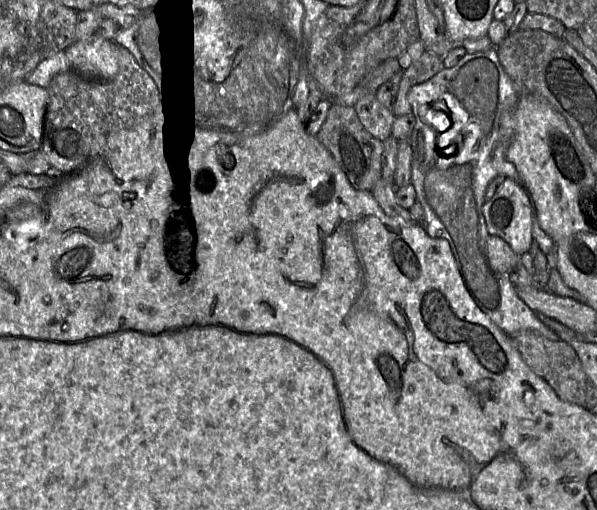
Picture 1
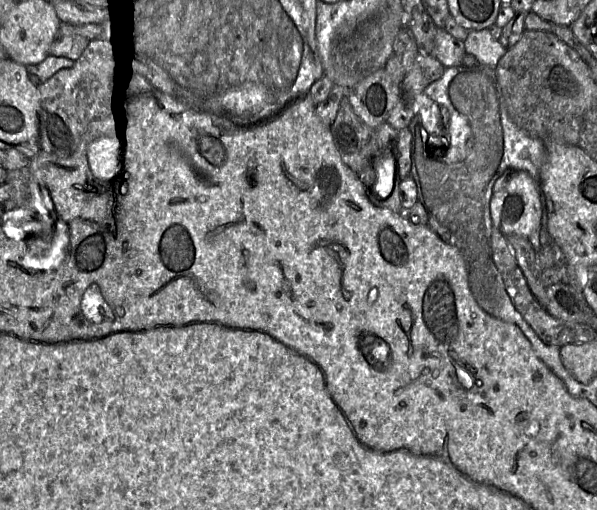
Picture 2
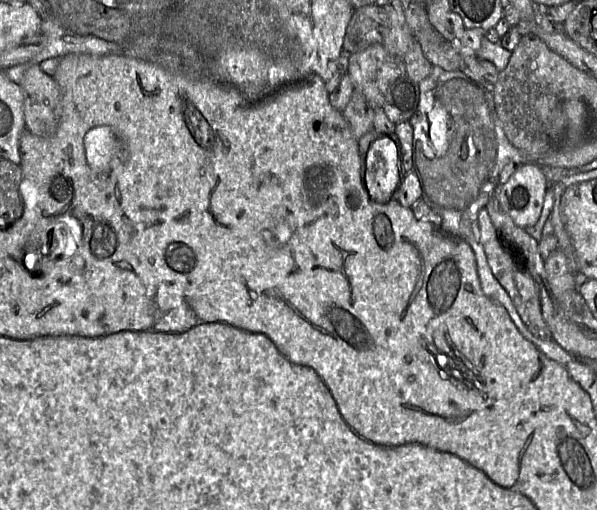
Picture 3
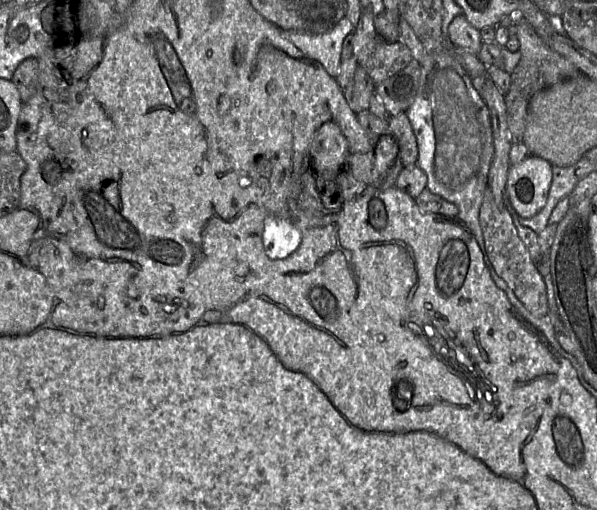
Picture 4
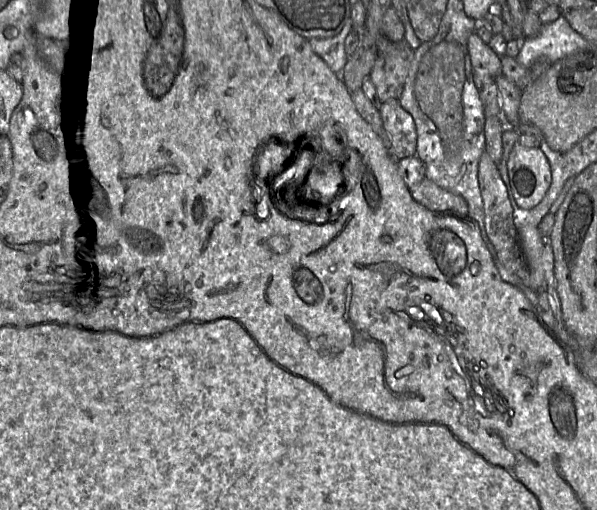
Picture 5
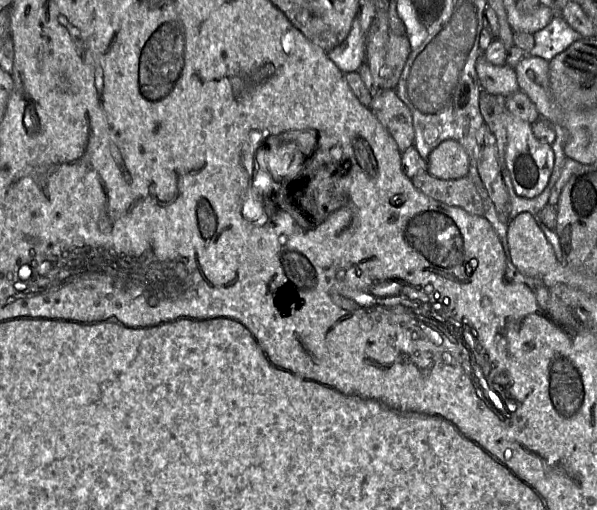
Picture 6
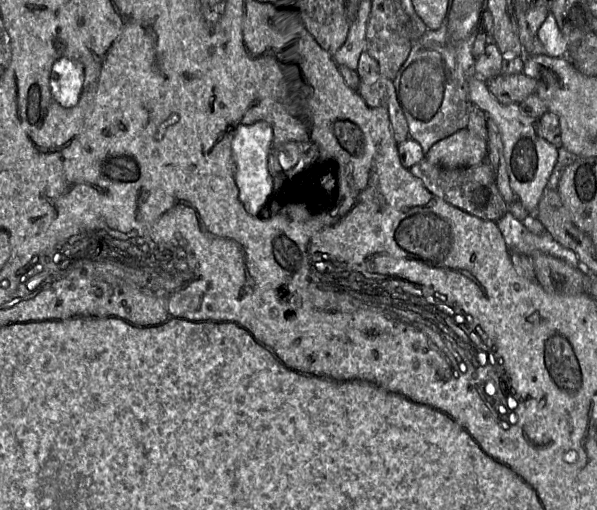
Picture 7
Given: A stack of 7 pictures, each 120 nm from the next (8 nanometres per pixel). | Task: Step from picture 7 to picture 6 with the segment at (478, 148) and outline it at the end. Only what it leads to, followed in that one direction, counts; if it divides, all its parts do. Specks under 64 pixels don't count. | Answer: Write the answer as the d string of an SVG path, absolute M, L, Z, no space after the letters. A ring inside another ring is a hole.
M453 139L444 140L435 147L427 161L427 172L439 179L459 179L469 172L469 156L463 146Z

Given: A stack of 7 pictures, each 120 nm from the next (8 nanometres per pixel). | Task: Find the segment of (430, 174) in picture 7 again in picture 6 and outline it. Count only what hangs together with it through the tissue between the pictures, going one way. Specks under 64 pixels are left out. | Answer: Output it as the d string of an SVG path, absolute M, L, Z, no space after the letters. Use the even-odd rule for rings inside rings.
M423 172L411 181L420 192L443 204L460 207L469 214L484 217L485 198L467 175L459 179L443 180Z

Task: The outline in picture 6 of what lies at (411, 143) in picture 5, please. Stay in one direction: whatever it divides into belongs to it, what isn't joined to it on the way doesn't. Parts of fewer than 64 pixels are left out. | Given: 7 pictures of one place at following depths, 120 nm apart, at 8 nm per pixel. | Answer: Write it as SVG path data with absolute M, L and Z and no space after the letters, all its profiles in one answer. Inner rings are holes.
M379 89L371 97L369 108L393 137L401 153L414 146L412 115L395 89Z

